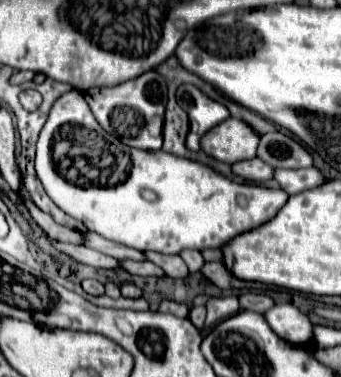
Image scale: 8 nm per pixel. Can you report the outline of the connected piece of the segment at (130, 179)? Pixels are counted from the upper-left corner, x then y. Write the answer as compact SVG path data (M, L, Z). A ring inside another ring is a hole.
M78 89L62 95L50 109L38 139L36 173L64 213L82 221L88 231L138 251L220 249L236 235L270 221L290 197L282 189L238 185L198 161L166 151L126 147L102 131ZM144 189L154 191L156 199L144 199Z

